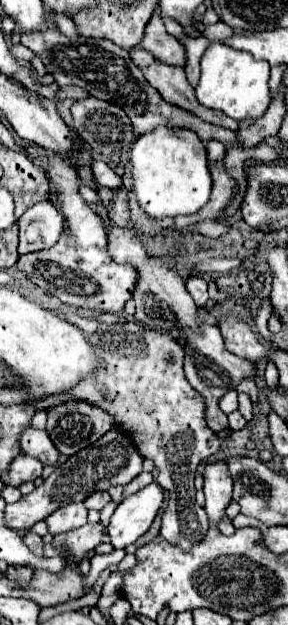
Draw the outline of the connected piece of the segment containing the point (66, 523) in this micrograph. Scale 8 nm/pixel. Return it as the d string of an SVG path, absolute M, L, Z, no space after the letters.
M83 504L63 506L47 516L47 526L49 526L51 534L69 532L69 530L81 528L85 524L87 524L87 508Z

